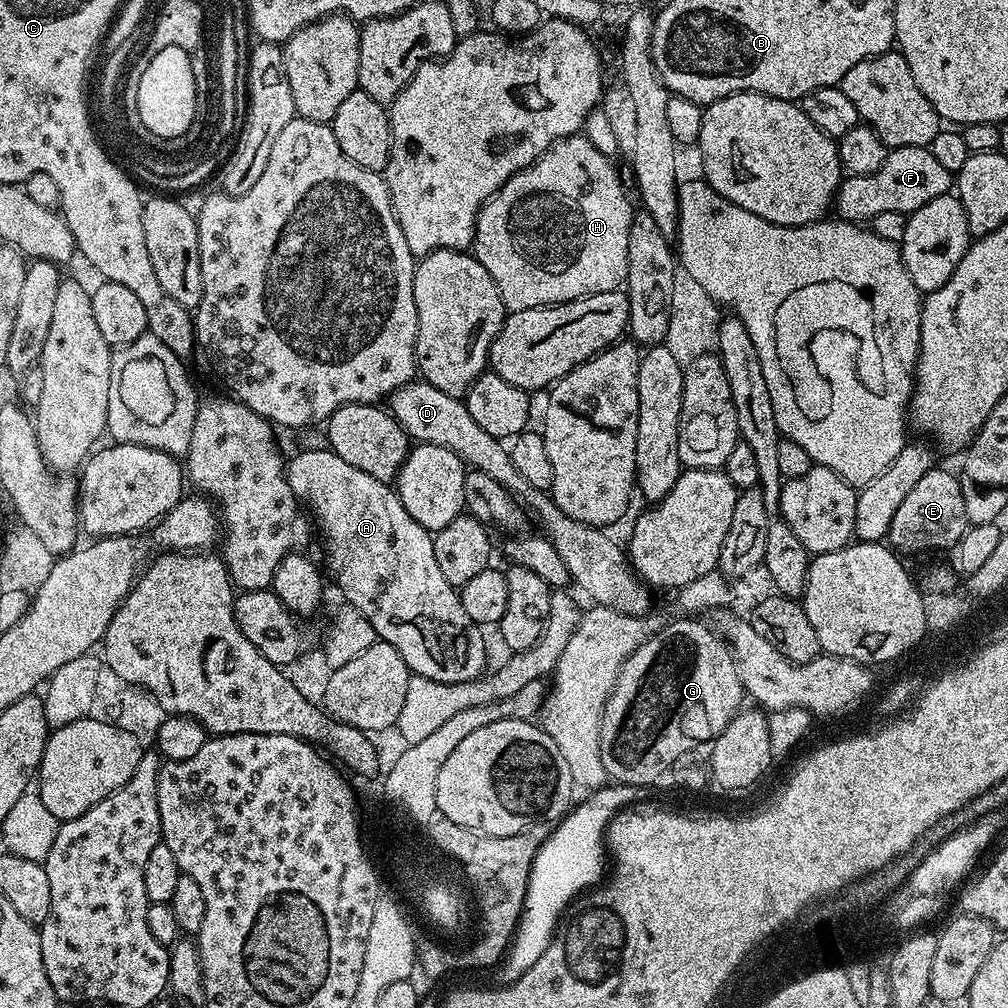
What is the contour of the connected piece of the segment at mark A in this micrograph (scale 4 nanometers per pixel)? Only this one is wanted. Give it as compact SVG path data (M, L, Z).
M327 447L322 449L306 449L297 451L297 456L287 461L286 471L288 474L288 481L290 482L290 488L294 490L294 494L296 495L297 501L304 502L304 499L308 499L307 507L310 509L312 507L311 515L314 517L316 515L316 520L320 523L320 532L324 535L324 548L328 551L328 568L332 571L332 576L336 579L336 584L340 587L340 592L345 597L343 598L347 603L353 604L354 607L359 610L360 613L365 616L370 622L370 626L374 626L374 630L376 631L377 637L379 639L385 640L390 646L394 646L394 650L396 651L397 657L402 661L403 667L404 664L409 673L413 676L421 676L422 678L430 678L434 682L442 682L443 684L465 684L466 682L470 682L471 680L478 680L481 676L485 675L486 669L489 667L488 664L488 648L484 645L484 636L482 633L481 625L478 625L474 622L474 618L470 618L470 614L466 614L466 610L462 607L462 602L460 601L460 593L457 589L452 587L450 582L446 582L445 576L442 575L442 569L438 566L438 558L434 558L434 542L432 541L433 533L428 532L422 526L418 526L418 522L414 522L414 518L410 518L410 514L406 514L406 506L402 506L402 502L400 501L399 496L396 495L395 491L385 481L379 480L378 478L370 478L370 474L366 474L362 470L358 470L358 466L350 466L350 462L342 462L342 458L338 458L338 454L329 450Z

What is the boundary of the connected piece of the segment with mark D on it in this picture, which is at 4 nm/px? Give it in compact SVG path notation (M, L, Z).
M413 382L392 393L390 411L392 417L408 431L413 441L446 446L454 450L454 454L458 454L465 465L471 466L475 471L490 474L494 482L506 486L506 490L512 493L531 515L533 512L540 519L540 524L544 527L543 535L553 544L566 564L571 583L575 586L577 584L589 596L593 605L610 607L632 616L643 616L653 607L653 593L649 585L632 569L625 549L621 545L619 548L615 544L617 541L603 527L578 522L562 514L562 510L558 510L558 506L545 489L530 486L530 482L526 482L526 478L522 478L522 474L514 470L509 449L501 441L486 434L486 430L482 430L482 426L478 426L478 422L470 418L470 410L463 399L442 394L442 390L426 382Z

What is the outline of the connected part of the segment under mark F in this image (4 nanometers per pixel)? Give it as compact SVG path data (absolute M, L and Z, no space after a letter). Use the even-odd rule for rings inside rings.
M902 146L891 149L886 162L882 162L881 168L874 170L874 174L845 175L836 192L834 212L839 219L853 222L870 222L878 214L886 214L886 210L911 214L926 206L926 202L934 202L934 198L949 195L953 188L953 173L935 160L930 149Z

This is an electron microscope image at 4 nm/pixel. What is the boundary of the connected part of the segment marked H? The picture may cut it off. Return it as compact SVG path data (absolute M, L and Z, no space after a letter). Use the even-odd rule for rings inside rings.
M583 134L568 136L565 140L559 140L557 144L551 144L529 168L524 168L518 174L514 174L480 207L471 251L474 253L476 260L482 262L482 266L486 266L486 274L490 274L490 278L494 278L494 282L498 286L498 294L508 312L541 308L543 304L565 304L590 294L615 292L627 281L628 235L632 225L634 205L628 201L628 196L624 193L624 184L620 181L620 176L616 173L616 168L612 163L613 161L609 157L603 156L588 141L587 136Z

